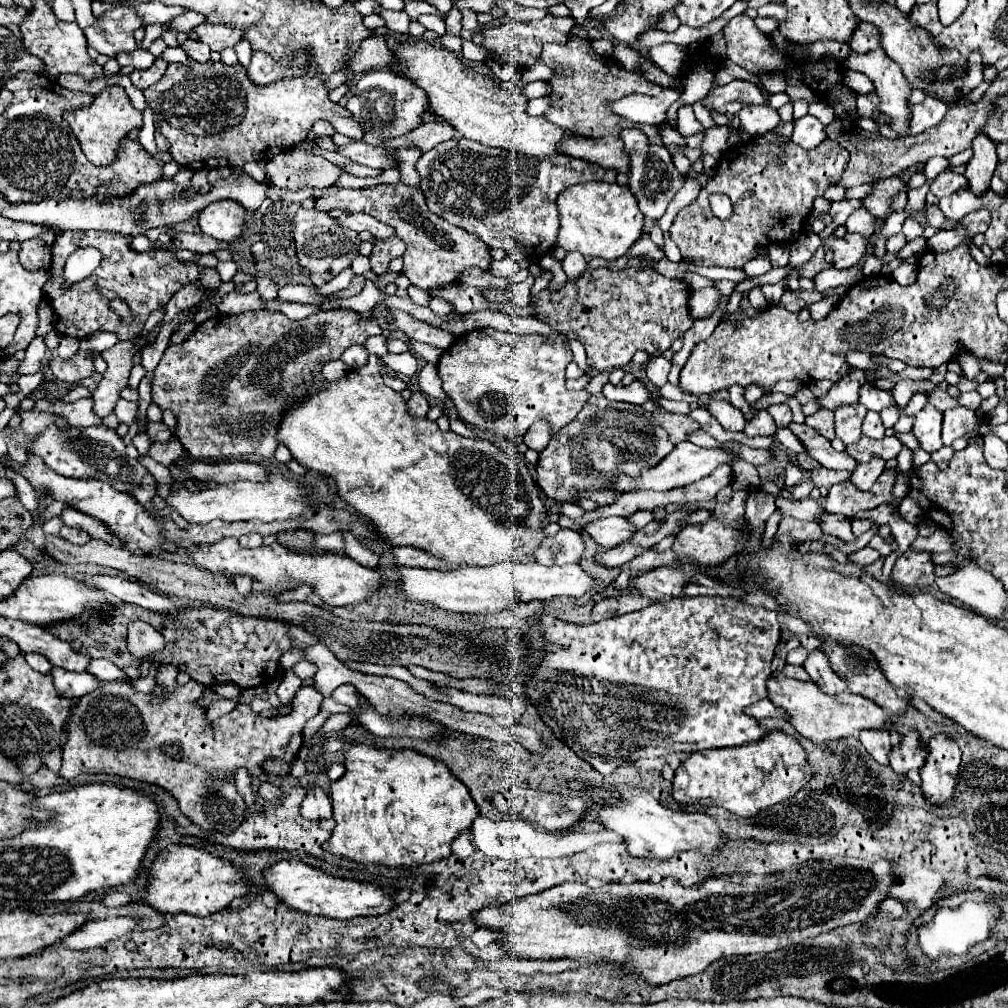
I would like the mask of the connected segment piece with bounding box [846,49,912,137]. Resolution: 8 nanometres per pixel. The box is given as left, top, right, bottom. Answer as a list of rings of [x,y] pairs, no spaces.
[[[876,49],[872,53],[864,53],[864,55],[852,53],[852,57],[846,61],[846,65],[848,65],[848,69],[864,73],[874,83],[874,89],[880,97],[878,111],[888,117],[888,121],[890,121],[888,125],[894,133],[898,133],[898,137],[908,137],[910,135],[910,107],[908,107],[910,101],[908,99],[910,99],[912,87],[908,85],[908,79],[904,77],[900,65],[896,65],[882,49]]]

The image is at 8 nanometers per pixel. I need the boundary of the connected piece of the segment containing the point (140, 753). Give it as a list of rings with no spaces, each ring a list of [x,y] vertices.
[[[162,665],[156,671],[156,683],[168,689],[166,699],[156,699],[150,693],[138,693],[124,681],[104,681],[100,689],[84,695],[76,703],[74,715],[70,719],[68,741],[64,743],[64,751],[62,751],[64,763],[60,775],[64,779],[74,779],[80,773],[106,773],[106,775],[120,775],[120,777],[158,785],[176,799],[180,811],[202,831],[230,835],[246,817],[244,799],[238,795],[232,783],[234,769],[246,767],[256,777],[254,763],[264,763],[266,759],[280,759],[284,763],[292,763],[302,745],[302,727],[308,719],[320,713],[320,703],[324,697],[318,693],[314,685],[308,685],[296,693],[292,701],[292,713],[286,717],[264,719],[256,715],[250,709],[250,705],[238,703],[232,713],[216,721],[204,721],[206,709],[200,707],[196,699],[202,696],[205,686],[196,681],[190,681],[184,687],[178,685],[176,671],[178,669],[174,665]]]

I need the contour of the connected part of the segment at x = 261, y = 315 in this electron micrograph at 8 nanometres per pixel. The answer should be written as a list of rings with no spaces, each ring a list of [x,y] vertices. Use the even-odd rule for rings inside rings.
[[[332,309],[332,311],[320,311],[320,313],[314,313],[306,319],[300,319],[300,321],[292,321],[288,319],[284,313],[280,311],[248,311],[248,313],[240,313],[240,315],[222,315],[218,313],[216,317],[204,321],[202,325],[196,327],[196,331],[184,341],[184,343],[178,343],[178,345],[170,345],[160,363],[156,365],[154,369],[154,379],[152,379],[152,397],[154,397],[154,403],[166,411],[170,409],[174,415],[176,415],[176,421],[178,421],[178,439],[180,443],[184,445],[186,453],[190,457],[196,457],[200,461],[232,461],[232,459],[264,459],[264,461],[270,461],[274,459],[274,451],[276,447],[280,445],[278,441],[278,427],[282,423],[282,417],[284,413],[288,413],[292,407],[296,407],[304,397],[308,397],[310,393],[320,393],[324,389],[324,377],[322,377],[322,367],[324,363],[328,361],[336,361],[340,359],[340,355],[354,343],[364,343],[368,337],[372,335],[380,335],[380,327],[376,323],[376,319],[368,319],[368,321],[362,321],[358,317],[358,313],[350,311],[350,309]]]

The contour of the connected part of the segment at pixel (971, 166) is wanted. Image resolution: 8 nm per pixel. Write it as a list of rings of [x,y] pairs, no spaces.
[[[978,133],[972,141],[972,159],[966,165],[966,177],[970,181],[970,191],[974,195],[984,195],[990,189],[990,179],[998,165],[996,157],[996,143],[986,135]]]

